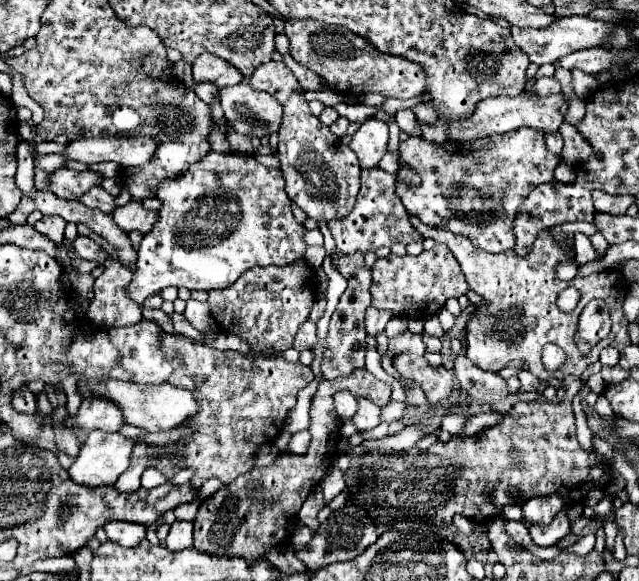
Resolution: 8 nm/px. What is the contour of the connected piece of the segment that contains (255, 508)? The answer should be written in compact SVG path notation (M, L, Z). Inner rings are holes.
M355 370L345 378L323 380L317 386L311 406L311 446L304 455L284 453L278 455L274 464L265 468L253 468L251 472L239 476L229 486L219 488L209 496L193 520L195 540L193 548L199 552L211 552L213 556L243 556L249 564L267 558L271 548L283 548L291 534L291 524L301 510L305 498L317 488L321 478L327 474L329 460L335 456L335 442L339 440L339 420L333 406L333 394L339 390L349 390L355 398L367 396L381 408L391 400L391 386L377 380L367 370ZM267 500L275 500L273 506ZM291 514L291 516L287 516Z

